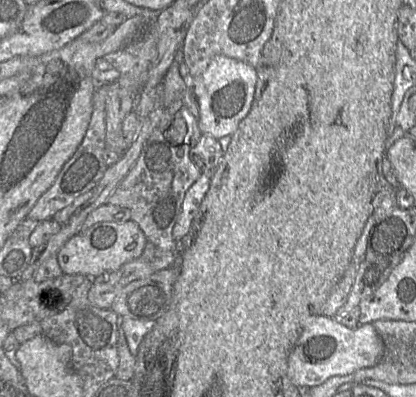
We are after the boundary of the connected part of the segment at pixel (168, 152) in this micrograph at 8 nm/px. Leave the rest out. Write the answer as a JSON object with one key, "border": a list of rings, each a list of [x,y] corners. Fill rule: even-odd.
{"border":[[[188,87],[170,106],[164,108],[161,119],[144,142],[136,163],[106,203],[129,209],[130,220],[140,227],[147,242],[165,251],[177,252],[179,249],[179,243],[173,238],[173,228],[180,215],[186,192],[203,173],[190,157],[190,151],[201,135],[197,101]],[[181,109],[185,109],[183,114],[187,133],[183,143],[173,144],[166,138],[165,132],[174,115]]]}

